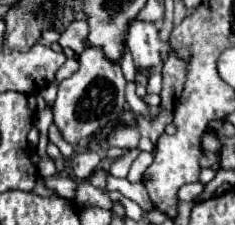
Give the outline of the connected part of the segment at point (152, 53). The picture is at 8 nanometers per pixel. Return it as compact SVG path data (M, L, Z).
M133 20L127 34L127 48L137 70L149 70L161 62L161 40L153 22Z

